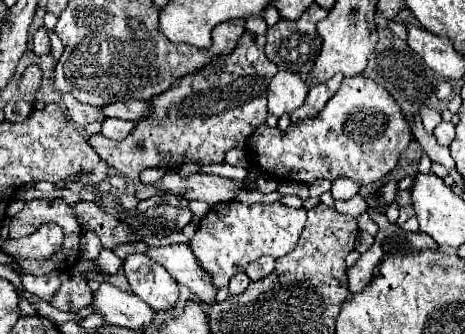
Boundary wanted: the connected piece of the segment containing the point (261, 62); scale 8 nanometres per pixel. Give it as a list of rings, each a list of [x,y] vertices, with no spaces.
[[[244,32],[238,40],[238,46],[232,54],[220,56],[212,66],[206,66],[194,74],[188,74],[184,78],[178,78],[164,94],[152,98],[154,104],[150,116],[146,120],[140,120],[134,128],[134,132],[126,140],[110,140],[102,134],[90,136],[88,144],[94,148],[94,152],[106,160],[118,174],[138,180],[140,172],[144,168],[166,168],[166,170],[178,170],[182,164],[198,162],[198,164],[218,164],[222,162],[226,150],[230,148],[244,148],[246,140],[252,132],[252,128],[258,128],[258,124],[266,122],[268,114],[268,84],[272,76],[278,72],[276,64],[266,58],[264,54],[266,38],[260,34]]]

